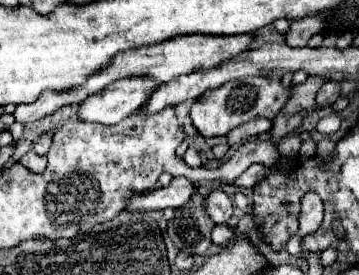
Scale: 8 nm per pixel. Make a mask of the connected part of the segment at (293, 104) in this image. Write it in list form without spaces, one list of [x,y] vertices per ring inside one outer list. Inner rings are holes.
[[[308,78],[306,82],[294,86],[292,92],[290,92],[290,100],[282,108],[282,114],[290,116],[290,114],[296,114],[300,110],[312,110],[316,92],[320,90],[320,86],[324,82],[326,82],[324,78]]]

